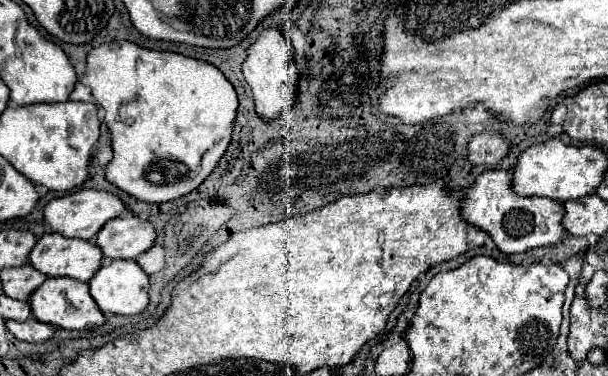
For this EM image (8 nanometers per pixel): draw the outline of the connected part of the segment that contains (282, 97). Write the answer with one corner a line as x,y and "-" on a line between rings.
265,29
259,39
249,47
247,59
243,63
243,75
253,89
255,97
255,111
263,121
275,121
283,111
293,107
297,97
297,83
299,83
299,71
295,65
295,57
291,51
289,39
279,29

